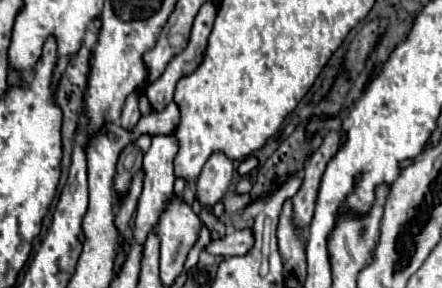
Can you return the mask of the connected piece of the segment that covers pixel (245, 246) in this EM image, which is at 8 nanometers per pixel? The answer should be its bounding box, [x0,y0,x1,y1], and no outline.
[207,227,253,257]

